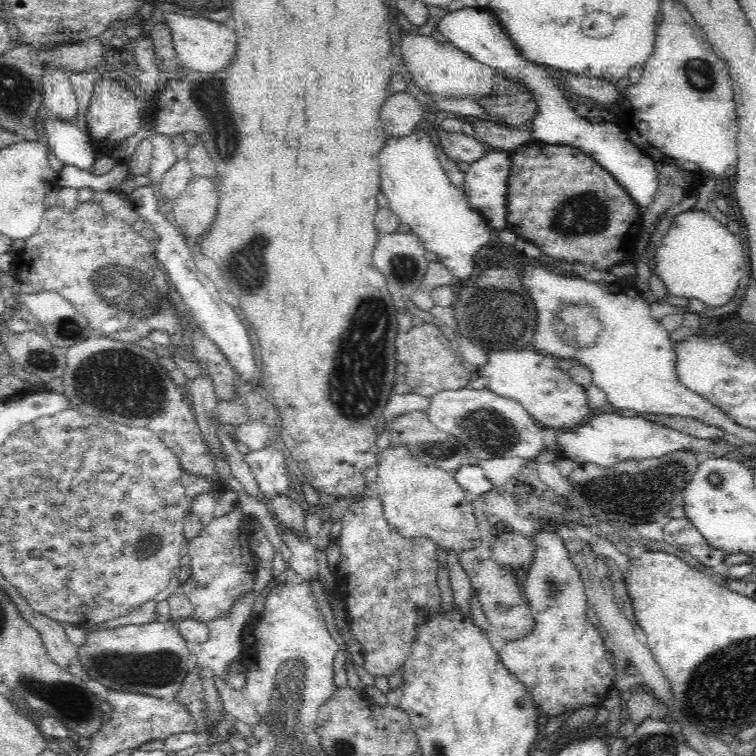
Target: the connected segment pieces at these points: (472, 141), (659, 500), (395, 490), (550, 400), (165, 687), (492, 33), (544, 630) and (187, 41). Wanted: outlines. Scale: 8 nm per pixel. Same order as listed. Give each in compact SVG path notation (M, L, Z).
M438 129L437 142L439 142L439 146L442 147L446 157L456 164L466 162L471 165L486 154L484 143L479 142L473 136L466 135L462 131L447 132Z
M677 450L657 459L628 459L606 468L599 467L594 463L573 463L572 472L566 476L566 480L572 486L573 492L565 497L560 496L559 499L561 499L562 504L581 511L592 509L592 515L602 515L608 520L617 520L624 524L632 524L632 526L636 526L636 524L652 524L652 522L656 522L660 518L668 518L668 514L670 514L670 510L674 506L683 504L686 486L690 484L690 480L692 480L699 465L696 458L698 458L696 453Z
M402 444L380 452L376 481L385 519L400 536L429 538L440 550L458 555L476 545L480 532L472 502L466 499L467 492L460 488L453 472L418 462Z
M536 348L487 351L488 363L477 367L479 376L488 380L487 389L498 396L517 400L526 412L541 426L569 432L586 424L596 410L590 408L586 390L570 379L566 371L558 368L556 357L546 356Z
M172 620L126 624L112 629L86 628L88 637L77 650L78 658L91 679L104 684L108 691L136 692L172 700L191 672L194 648L177 631Z
M460 8L456 12L447 12L437 28L456 48L470 58L493 68L496 77L511 80L525 88L534 97L537 106L535 120L530 124L533 137L546 144L575 147L598 162L638 205L640 223L642 222L642 214L658 192L657 162L652 161L652 154L642 152L636 147L632 138L616 122L591 123L589 119L576 115L570 101L558 87L555 72L522 58L496 15L488 8Z
M541 523L532 534L534 558L523 590L535 622L534 629L530 636L504 644L498 657L508 673L525 686L526 695L530 694L541 713L558 718L573 714L583 706L603 706L614 684L615 668L599 631L586 617L587 596L579 570L555 532L555 524Z
M163 12L161 19L169 26L177 58L190 70L205 73L218 72L224 70L230 64L230 60L234 58L236 34L230 24L168 12Z

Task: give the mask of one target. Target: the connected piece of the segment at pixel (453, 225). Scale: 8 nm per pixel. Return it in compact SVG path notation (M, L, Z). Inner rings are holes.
M415 130L404 138L386 138L380 152L380 187L388 199L390 211L400 219L402 225L408 225L411 233L418 236L428 252L434 252L440 261L454 276L455 283L468 280L474 272L474 256L490 242L490 229L486 220L474 211L462 188L456 188L448 179L437 158L437 146L424 131Z

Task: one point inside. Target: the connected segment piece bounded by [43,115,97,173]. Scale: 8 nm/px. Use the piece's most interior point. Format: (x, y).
(71, 146)

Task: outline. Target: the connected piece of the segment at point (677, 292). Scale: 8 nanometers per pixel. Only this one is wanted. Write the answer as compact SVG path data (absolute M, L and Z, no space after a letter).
M690 210L678 214L655 250L654 271L670 295L698 298L708 309L728 304L747 274L744 245L708 212Z

